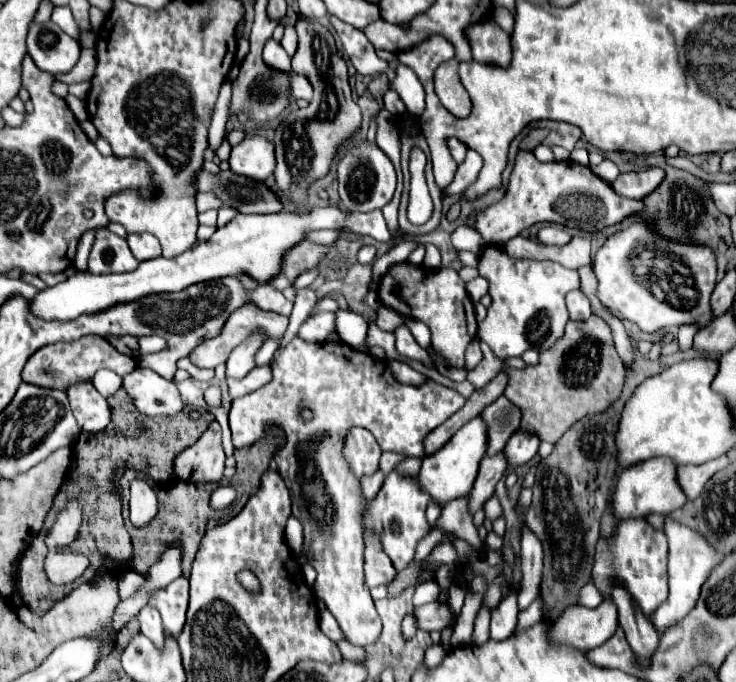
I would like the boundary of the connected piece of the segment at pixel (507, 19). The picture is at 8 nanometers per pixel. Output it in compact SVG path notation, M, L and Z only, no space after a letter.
M494 5L494 9L492 9L492 19L494 19L506 33L512 33L512 29L514 29L514 15L512 15L508 9Z

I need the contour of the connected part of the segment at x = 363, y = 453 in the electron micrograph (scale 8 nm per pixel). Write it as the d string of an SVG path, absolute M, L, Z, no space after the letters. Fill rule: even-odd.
M352 427L352 431L348 431L344 441L344 459L348 459L348 465L356 477L372 475L378 471L380 447L370 431L360 427Z

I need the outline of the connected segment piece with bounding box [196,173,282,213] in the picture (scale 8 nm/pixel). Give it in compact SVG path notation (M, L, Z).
M210 173L198 177L198 191L214 191L224 205L238 209L240 213L278 213L280 201L268 187L254 185L250 179L224 179Z

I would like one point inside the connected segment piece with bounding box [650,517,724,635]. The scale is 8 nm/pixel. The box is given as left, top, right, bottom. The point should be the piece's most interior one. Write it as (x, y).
(691, 560)

